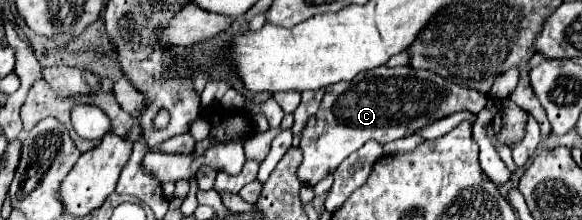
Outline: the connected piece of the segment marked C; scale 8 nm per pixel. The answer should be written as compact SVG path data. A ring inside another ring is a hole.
M377 67L363 71L351 83L335 83L327 87L319 111L309 117L309 123L301 137L303 161L299 165L299 179L315 185L329 173L333 173L343 159L361 149L369 139L385 145L399 137L413 135L417 129L439 121L457 111L479 113L487 105L489 97L475 89L453 89L453 85L441 75L413 67Z

